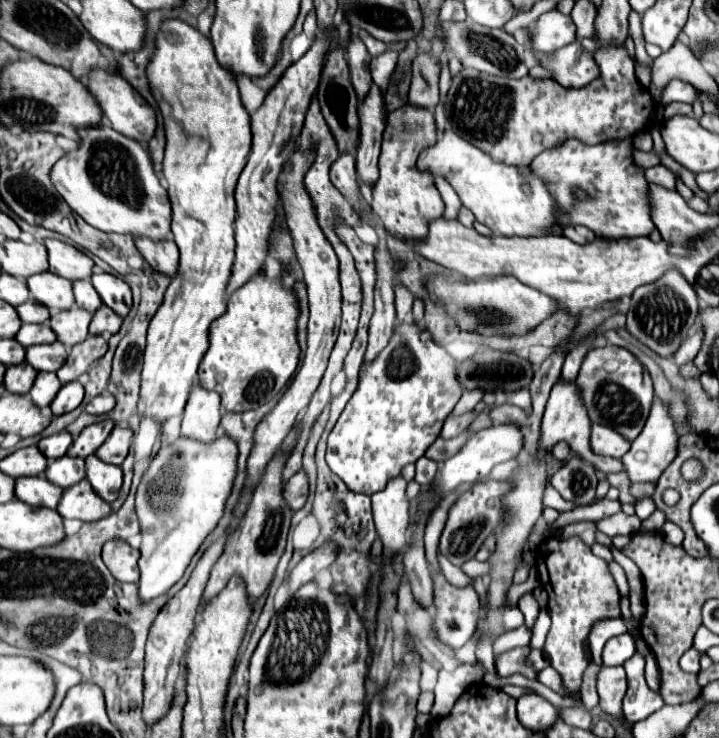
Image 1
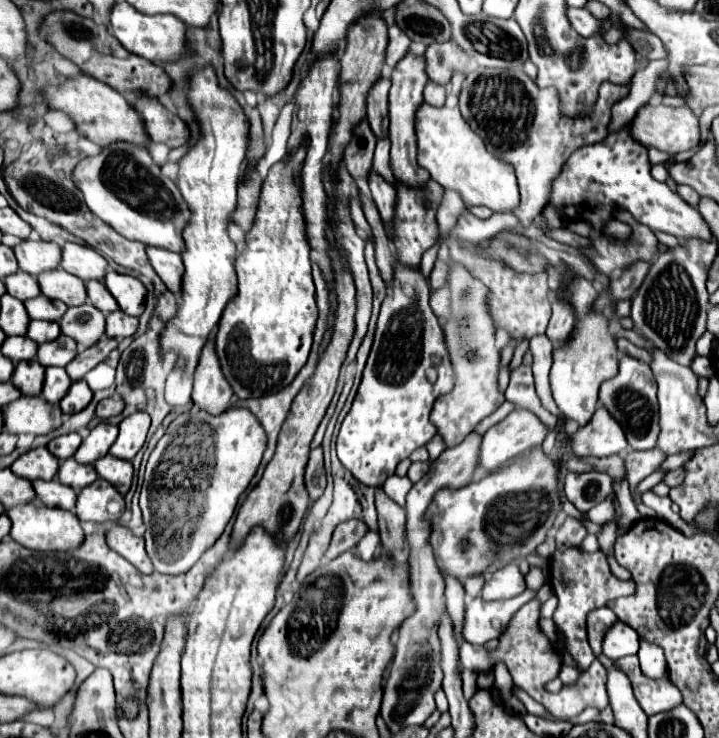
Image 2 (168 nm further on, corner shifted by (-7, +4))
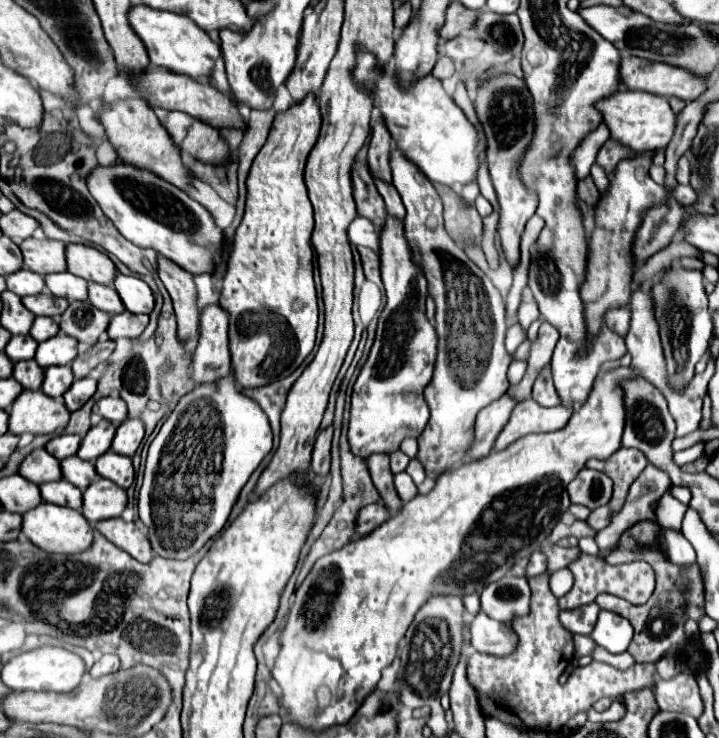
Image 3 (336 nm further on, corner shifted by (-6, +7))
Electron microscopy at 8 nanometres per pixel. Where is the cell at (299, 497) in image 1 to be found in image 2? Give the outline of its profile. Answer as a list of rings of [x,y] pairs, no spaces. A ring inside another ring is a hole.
[[[321,447],[313,449],[309,455],[309,463],[305,469],[305,487],[311,503],[317,501],[325,491],[325,469],[323,469],[323,451]]]

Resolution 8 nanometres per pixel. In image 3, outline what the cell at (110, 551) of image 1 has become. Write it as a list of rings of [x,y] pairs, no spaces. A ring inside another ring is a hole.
[[[122,518],[100,520],[100,522],[96,522],[96,530],[102,536],[106,536],[112,544],[126,550],[138,562],[148,562],[154,556],[154,552],[150,548],[150,542],[140,532],[136,522],[124,522]]]

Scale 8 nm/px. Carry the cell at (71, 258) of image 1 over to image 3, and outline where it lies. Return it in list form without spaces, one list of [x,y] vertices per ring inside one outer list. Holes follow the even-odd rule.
[[[68,244],[66,258],[68,258],[68,272],[72,272],[74,276],[104,286],[114,284],[116,266],[106,252],[86,244]]]

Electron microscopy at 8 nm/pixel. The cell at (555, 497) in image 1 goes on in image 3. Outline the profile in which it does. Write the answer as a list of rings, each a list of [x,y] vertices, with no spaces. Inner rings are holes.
[[[544,366],[538,374],[534,386],[532,386],[532,398],[542,406],[558,406],[562,400],[556,394],[556,388],[552,384],[552,370],[550,366]]]

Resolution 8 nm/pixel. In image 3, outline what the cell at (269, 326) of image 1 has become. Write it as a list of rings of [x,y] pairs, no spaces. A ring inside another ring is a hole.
[[[306,96],[302,104],[292,104],[288,110],[276,112],[268,140],[256,154],[248,172],[246,210],[232,242],[220,294],[220,306],[230,314],[230,354],[234,378],[240,388],[258,388],[290,376],[314,348],[318,326],[318,298],[312,280],[310,246],[314,214],[304,184],[304,164],[316,144],[320,120],[322,114],[316,96]]]

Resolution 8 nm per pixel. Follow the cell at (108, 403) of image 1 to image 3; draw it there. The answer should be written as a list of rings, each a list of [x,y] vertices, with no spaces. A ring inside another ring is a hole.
[[[102,398],[98,404],[96,404],[96,412],[110,420],[112,424],[122,424],[126,418],[128,418],[128,410],[126,410],[126,402],[122,398]]]

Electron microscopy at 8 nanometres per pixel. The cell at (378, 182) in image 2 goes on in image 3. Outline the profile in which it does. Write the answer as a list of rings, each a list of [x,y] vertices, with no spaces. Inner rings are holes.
[[[388,216],[386,226],[380,236],[380,262],[382,262],[382,280],[386,288],[386,308],[378,318],[376,340],[370,350],[366,364],[360,370],[360,376],[354,384],[352,392],[352,408],[350,408],[350,428],[348,440],[350,448],[356,456],[364,460],[374,452],[392,454],[400,448],[400,442],[408,436],[420,436],[428,422],[428,406],[424,402],[424,386],[432,380],[434,360],[436,360],[436,332],[434,326],[426,318],[426,278],[420,274],[418,266],[410,260],[410,248],[404,238],[404,226],[400,220]]]

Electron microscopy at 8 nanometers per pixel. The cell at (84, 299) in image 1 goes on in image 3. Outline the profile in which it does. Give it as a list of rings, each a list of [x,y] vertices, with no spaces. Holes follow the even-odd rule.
[[[88,284],[88,292],[90,292],[90,302],[102,310],[108,312],[110,316],[124,312],[126,308],[122,308],[122,300],[118,300],[118,292],[114,286],[102,286],[102,284]]]

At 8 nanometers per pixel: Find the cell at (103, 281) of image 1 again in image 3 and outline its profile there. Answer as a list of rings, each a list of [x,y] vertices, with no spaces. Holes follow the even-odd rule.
[[[118,274],[114,286],[116,286],[126,310],[130,310],[134,314],[150,314],[152,312],[154,296],[146,282],[142,282],[136,276]]]

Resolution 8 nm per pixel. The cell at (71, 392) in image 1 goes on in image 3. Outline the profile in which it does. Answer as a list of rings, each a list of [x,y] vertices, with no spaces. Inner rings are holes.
[[[82,378],[82,380],[76,380],[70,390],[64,394],[64,402],[66,402],[66,408],[70,412],[82,408],[96,392],[96,380],[92,378]]]

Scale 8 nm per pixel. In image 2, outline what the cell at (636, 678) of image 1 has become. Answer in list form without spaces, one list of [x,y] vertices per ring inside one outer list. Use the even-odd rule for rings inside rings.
[[[629,655],[623,657],[619,661],[615,661],[625,673],[629,673],[631,683],[633,683],[633,691],[635,691],[635,699],[639,701],[641,709],[647,715],[655,715],[655,713],[663,713],[669,711],[669,707],[677,707],[679,703],[683,703],[679,689],[667,679],[649,679],[641,673],[639,669],[639,659],[637,655]]]

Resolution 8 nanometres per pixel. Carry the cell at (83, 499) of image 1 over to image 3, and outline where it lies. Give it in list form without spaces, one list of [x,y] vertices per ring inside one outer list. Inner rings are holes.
[[[100,478],[86,488],[82,514],[90,524],[96,524],[98,520],[122,516],[126,504],[128,504],[126,490],[118,488],[114,482],[106,478]]]

